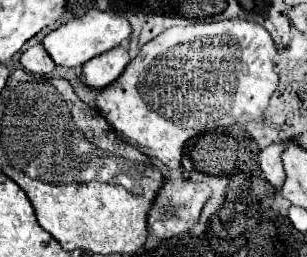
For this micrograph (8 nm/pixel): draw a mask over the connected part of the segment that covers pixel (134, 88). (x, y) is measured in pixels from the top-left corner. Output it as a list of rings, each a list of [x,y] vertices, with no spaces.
[[[221,20],[211,24],[175,26],[155,36],[151,42],[147,42],[139,50],[139,54],[127,64],[119,80],[115,84],[109,84],[109,88],[103,88],[101,92],[97,92],[95,96],[97,110],[115,128],[117,136],[123,142],[139,148],[147,156],[161,160],[171,170],[171,176],[165,180],[165,186],[157,194],[157,200],[149,212],[149,234],[157,238],[167,238],[173,228],[177,230],[177,224],[179,228],[183,224],[183,230],[187,224],[187,230],[189,230],[189,226],[199,220],[201,208],[211,196],[211,190],[207,184],[195,184],[181,174],[183,146],[191,136],[207,128],[235,126],[235,124],[257,120],[265,112],[269,98],[279,84],[279,76],[273,64],[275,54],[277,54],[277,48],[271,34],[257,22]]]

